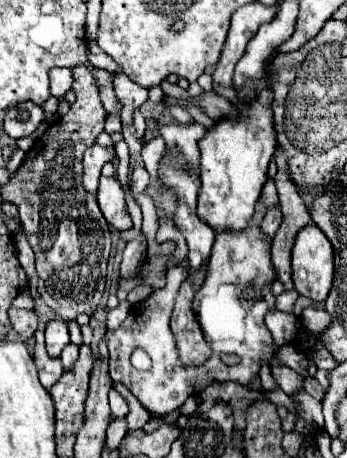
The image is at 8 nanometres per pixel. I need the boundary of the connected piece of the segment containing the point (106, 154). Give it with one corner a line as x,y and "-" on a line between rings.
96,144
96,154
84,154
84,176
82,184
90,194
96,194
98,190
98,178
102,172
102,166
114,158
114,150
102,148

